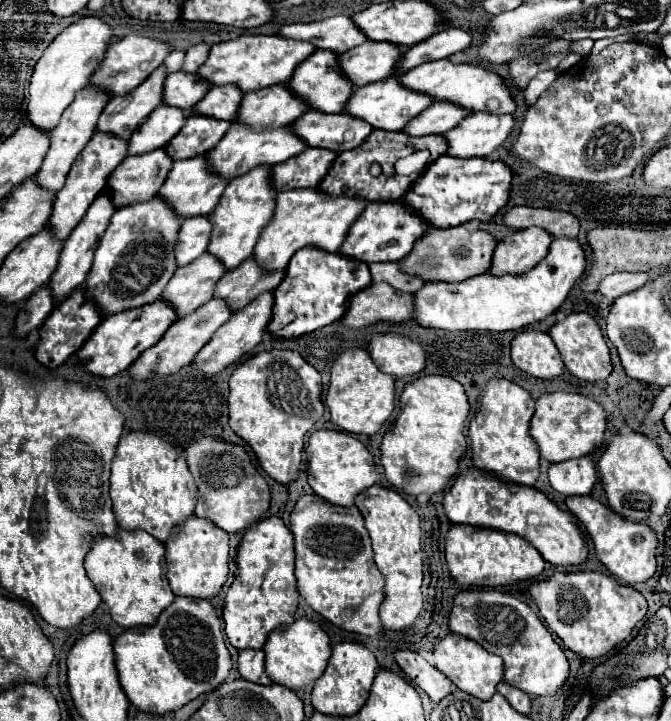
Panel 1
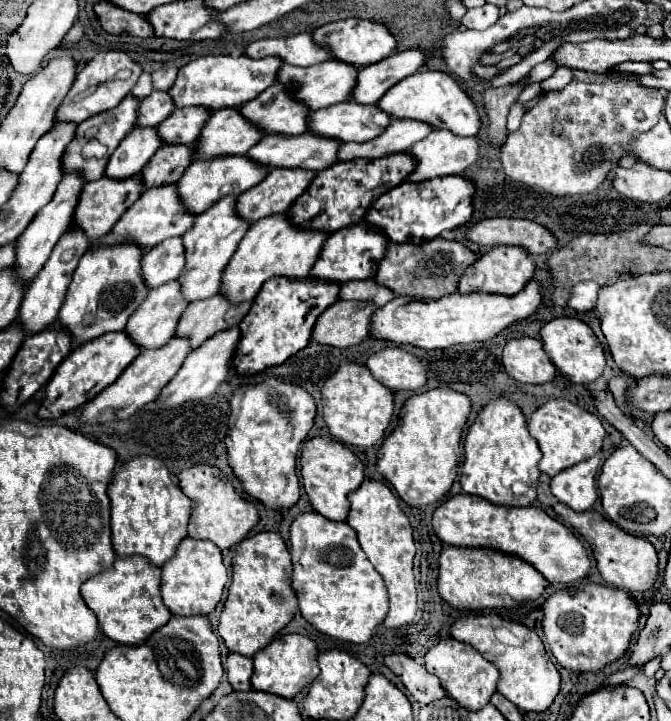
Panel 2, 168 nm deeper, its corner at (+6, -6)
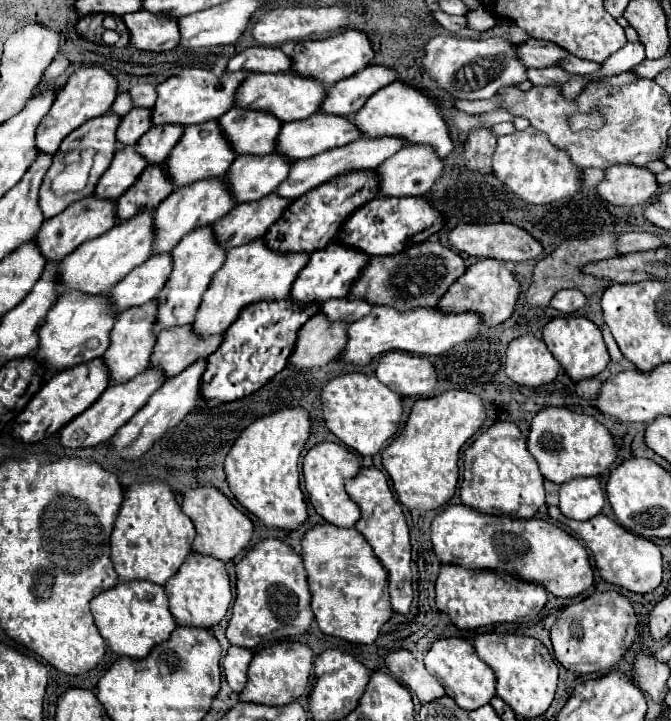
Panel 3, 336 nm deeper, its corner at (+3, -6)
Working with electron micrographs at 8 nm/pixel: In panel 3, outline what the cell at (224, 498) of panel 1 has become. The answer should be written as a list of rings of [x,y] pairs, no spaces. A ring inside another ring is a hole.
[[[196,487],[184,493],[182,511],[192,519],[196,527],[196,539],[192,549],[196,553],[216,557],[222,563],[228,563],[230,559],[234,559],[248,545],[252,537],[252,521],[214,487]]]

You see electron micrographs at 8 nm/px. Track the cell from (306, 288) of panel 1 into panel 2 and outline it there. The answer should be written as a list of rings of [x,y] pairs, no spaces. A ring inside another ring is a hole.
[[[271,277],[269,281],[265,281],[265,285],[255,297],[249,315],[239,325],[241,341],[237,345],[233,367],[239,373],[253,375],[263,371],[265,367],[273,367],[287,361],[299,349],[309,345],[319,315],[329,305],[339,301],[339,289],[341,289],[339,283],[319,281],[313,277],[303,277],[303,279]]]

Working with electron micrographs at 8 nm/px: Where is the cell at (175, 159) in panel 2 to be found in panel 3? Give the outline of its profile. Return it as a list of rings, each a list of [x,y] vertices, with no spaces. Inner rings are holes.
[[[148,165],[140,179],[116,199],[116,219],[128,221],[144,209],[156,209],[158,203],[164,201],[164,197],[168,197],[172,191],[174,185],[170,183],[162,165]]]

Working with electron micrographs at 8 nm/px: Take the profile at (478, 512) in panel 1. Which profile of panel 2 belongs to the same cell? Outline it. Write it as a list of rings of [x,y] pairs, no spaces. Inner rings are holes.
[[[459,493],[443,501],[433,513],[433,529],[447,545],[493,547],[531,563],[549,583],[569,585],[589,573],[589,557],[571,529],[549,517],[541,507],[501,507],[477,495]]]

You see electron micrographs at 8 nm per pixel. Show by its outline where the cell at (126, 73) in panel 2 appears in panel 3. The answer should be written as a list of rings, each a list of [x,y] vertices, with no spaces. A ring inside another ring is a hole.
[[[96,65],[76,69],[70,75],[70,79],[66,81],[66,85],[58,91],[50,111],[46,113],[46,117],[40,121],[40,125],[36,129],[38,153],[54,155],[66,135],[70,135],[74,129],[78,129],[88,119],[94,119],[94,117],[108,113],[114,99],[116,99],[116,79],[110,73],[106,73],[102,67],[96,67]]]

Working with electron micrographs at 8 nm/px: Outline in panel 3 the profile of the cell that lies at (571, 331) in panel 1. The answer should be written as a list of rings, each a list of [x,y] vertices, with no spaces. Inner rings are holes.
[[[576,315],[556,317],[544,327],[542,339],[544,339],[548,351],[560,361],[562,369],[574,381],[578,381],[578,377],[596,377],[600,371],[606,369],[606,365],[610,361],[600,329],[586,317],[576,317]]]

